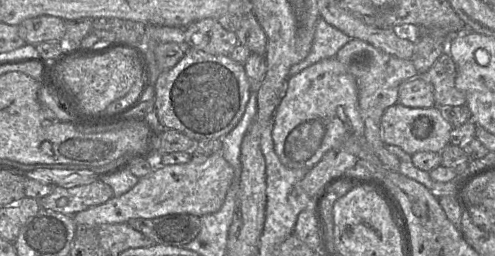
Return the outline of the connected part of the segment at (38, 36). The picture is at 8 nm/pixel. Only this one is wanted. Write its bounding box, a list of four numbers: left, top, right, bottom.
[19,16,66,44]

